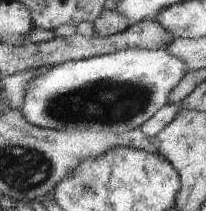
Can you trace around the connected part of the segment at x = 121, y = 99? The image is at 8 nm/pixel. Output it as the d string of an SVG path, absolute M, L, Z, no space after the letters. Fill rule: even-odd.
M169 48L126 49L47 69L28 91L22 112L33 125L42 128L127 133L153 119L187 77L188 63Z

